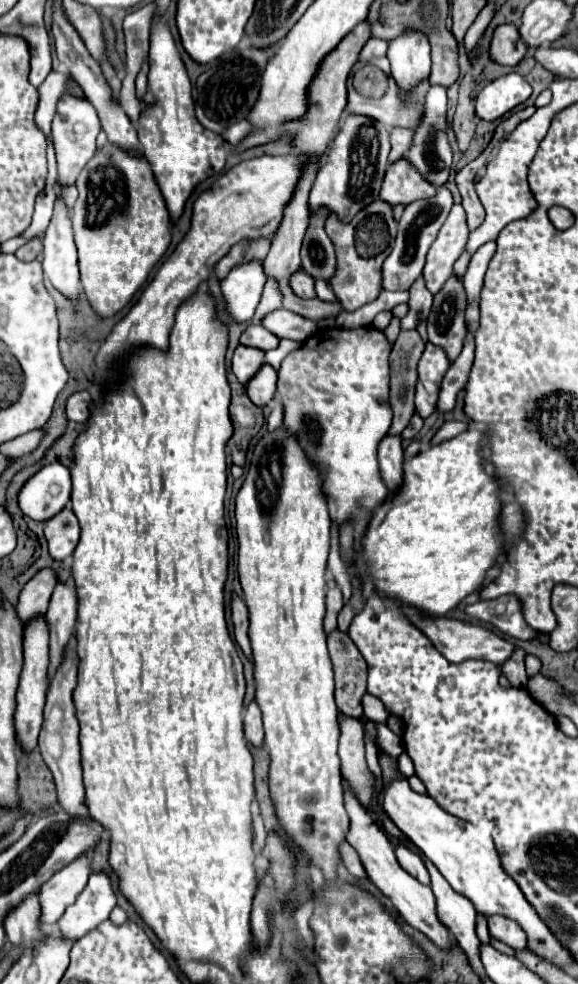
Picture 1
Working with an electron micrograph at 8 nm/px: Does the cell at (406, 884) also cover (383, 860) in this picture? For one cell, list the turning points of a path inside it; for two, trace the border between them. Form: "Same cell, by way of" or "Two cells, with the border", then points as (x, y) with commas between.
Same cell, by way of (390, 876)

